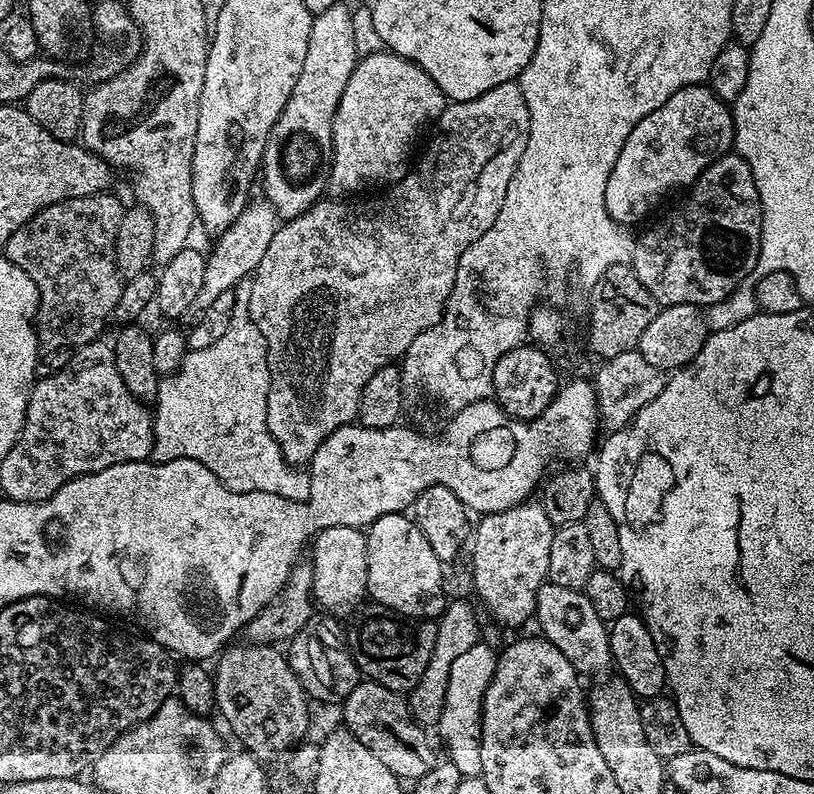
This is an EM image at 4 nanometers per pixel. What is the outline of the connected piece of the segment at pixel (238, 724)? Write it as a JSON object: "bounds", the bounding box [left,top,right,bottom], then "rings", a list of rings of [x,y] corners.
{"bounds":[214,642,309,762],"rings":[[[241,642],[237,648],[228,646],[219,653],[215,661],[214,679],[216,681],[216,707],[219,715],[224,715],[228,728],[241,740],[243,747],[257,760],[269,762],[275,756],[292,748],[308,732],[309,697],[300,685],[300,679],[288,665],[288,657],[279,647]]]}

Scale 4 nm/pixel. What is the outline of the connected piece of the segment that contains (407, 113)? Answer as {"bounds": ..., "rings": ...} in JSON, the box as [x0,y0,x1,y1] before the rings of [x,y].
{"bounds":[327,50,445,198],"rings":[[[387,50],[359,57],[333,114],[327,191],[333,197],[348,198],[363,193],[363,188],[376,190],[401,180],[406,171],[404,159],[416,135],[424,124],[439,120],[445,107],[444,91],[414,62]]]}

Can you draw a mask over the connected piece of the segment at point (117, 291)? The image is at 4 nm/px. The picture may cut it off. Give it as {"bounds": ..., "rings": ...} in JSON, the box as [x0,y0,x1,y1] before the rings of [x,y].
{"bounds":[3,192,125,350],"rings":[[[99,192],[93,196],[69,196],[34,213],[3,244],[3,259],[14,262],[18,270],[26,270],[40,295],[34,327],[41,349],[75,350],[84,344],[93,343],[99,337],[96,335],[104,328],[104,319],[115,313],[116,304],[124,293],[120,269],[116,267],[116,230],[124,210],[125,205],[119,204],[108,192]]]}

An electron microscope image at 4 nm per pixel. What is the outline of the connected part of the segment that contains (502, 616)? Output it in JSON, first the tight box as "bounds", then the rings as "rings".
{"bounds":[470,502,554,628],"rings":[[[525,502],[514,506],[510,510],[502,510],[501,512],[490,512],[479,517],[480,525],[475,525],[474,531],[470,536],[470,552],[472,548],[472,584],[476,587],[476,592],[480,595],[480,600],[484,603],[484,608],[497,620],[500,624],[505,624],[508,628],[520,628],[527,620],[531,621],[536,614],[536,599],[538,598],[538,590],[548,579],[548,567],[550,566],[550,542],[554,527],[550,522],[550,518],[546,516],[546,510],[540,502]]]}

